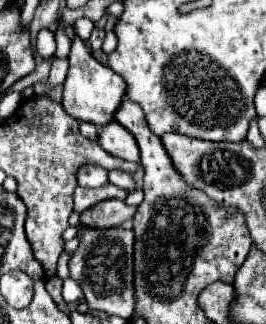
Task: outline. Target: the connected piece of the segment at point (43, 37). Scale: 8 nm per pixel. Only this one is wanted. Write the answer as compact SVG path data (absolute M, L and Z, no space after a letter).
M43 28L39 32L39 36L37 36L37 52L43 58L51 58L53 52L55 52L55 38L53 38L53 34L47 28Z

